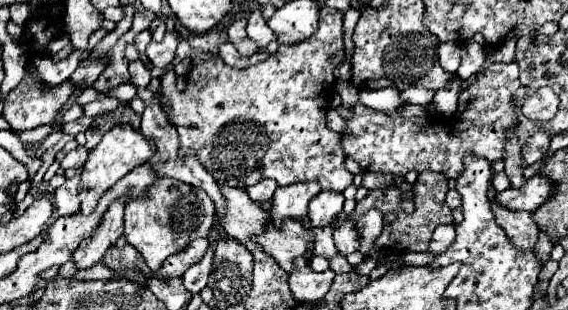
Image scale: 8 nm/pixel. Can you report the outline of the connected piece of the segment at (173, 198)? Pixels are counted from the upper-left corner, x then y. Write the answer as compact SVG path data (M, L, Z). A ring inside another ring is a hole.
M157 179L147 195L131 199L125 207L125 239L141 253L153 273L169 255L181 253L187 247L183 235L209 237L213 223L215 207L209 195L175 179Z

